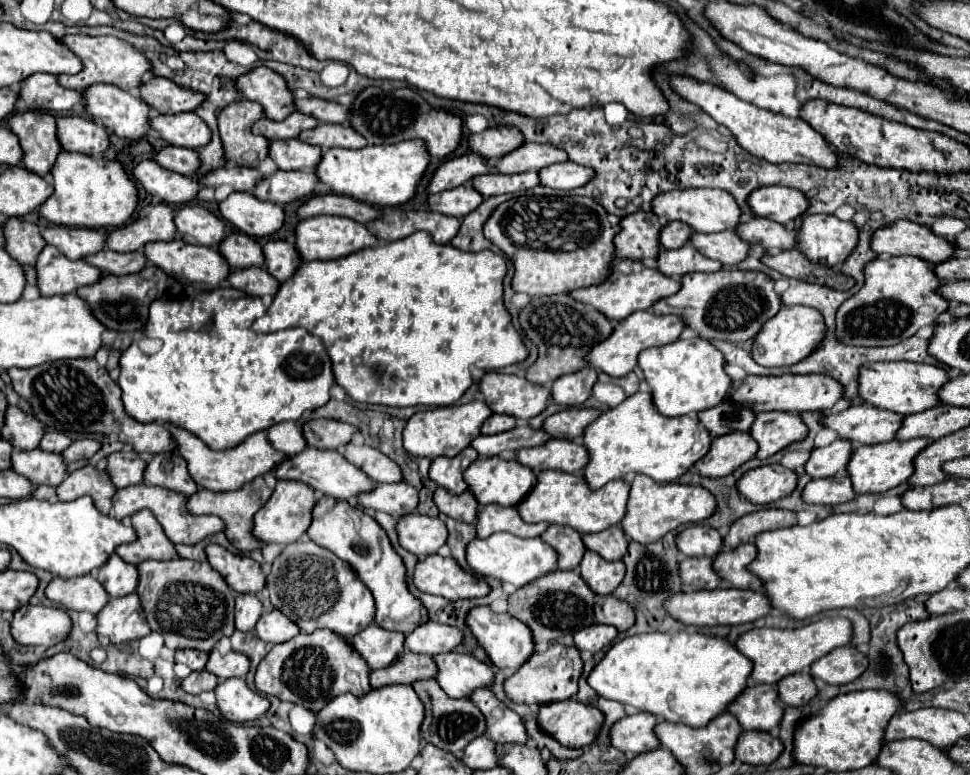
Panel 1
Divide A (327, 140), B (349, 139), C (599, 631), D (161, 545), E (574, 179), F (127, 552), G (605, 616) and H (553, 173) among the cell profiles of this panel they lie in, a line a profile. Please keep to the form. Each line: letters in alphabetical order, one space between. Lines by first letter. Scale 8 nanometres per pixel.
A B
C
D F
E H
G

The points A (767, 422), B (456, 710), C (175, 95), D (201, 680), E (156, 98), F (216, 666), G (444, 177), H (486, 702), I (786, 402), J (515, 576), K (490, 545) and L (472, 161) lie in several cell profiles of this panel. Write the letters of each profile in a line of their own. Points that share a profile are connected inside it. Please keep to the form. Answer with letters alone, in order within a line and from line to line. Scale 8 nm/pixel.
A
B
C E
D
F
G L
H
I
J K

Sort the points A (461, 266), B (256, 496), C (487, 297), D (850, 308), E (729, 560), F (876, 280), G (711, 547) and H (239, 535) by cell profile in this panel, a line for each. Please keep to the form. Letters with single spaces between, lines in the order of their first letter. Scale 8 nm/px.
A C
B H
D F
E
G

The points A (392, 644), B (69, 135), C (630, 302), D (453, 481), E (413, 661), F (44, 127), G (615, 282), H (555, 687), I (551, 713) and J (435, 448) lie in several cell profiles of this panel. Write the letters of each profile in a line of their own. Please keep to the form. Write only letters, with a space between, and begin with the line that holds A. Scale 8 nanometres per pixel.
A
B
C G
D
E
F
H
I
J

